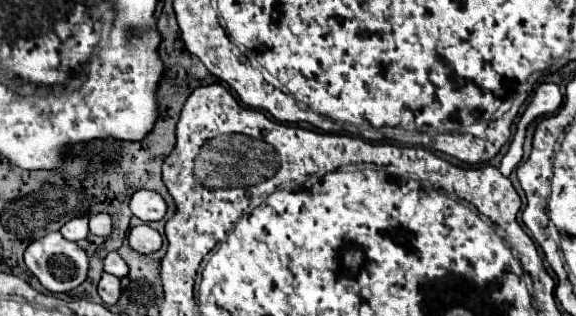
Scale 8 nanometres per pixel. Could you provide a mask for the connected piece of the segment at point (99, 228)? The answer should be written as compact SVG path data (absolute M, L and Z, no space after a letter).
M94 214L90 216L90 232L96 234L96 236L102 236L106 238L112 230L112 220L108 214Z

